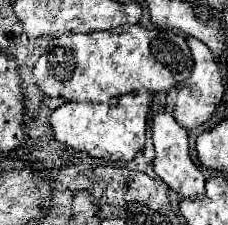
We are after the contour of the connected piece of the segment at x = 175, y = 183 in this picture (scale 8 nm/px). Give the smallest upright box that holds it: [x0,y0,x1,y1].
[153,109,205,197]

